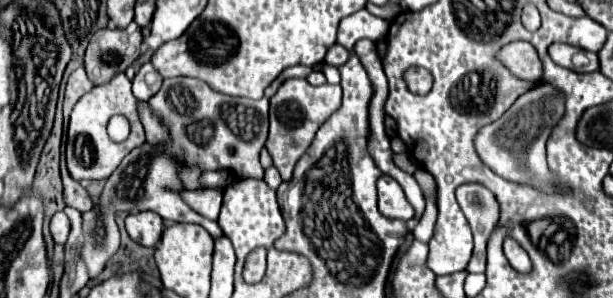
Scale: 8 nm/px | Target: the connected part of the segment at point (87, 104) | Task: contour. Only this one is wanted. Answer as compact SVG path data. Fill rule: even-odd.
M117 74L109 84L95 86L87 94L83 94L71 112L69 130L67 130L67 146L65 146L69 176L77 182L85 178L95 178L95 180L109 178L109 174L119 166L119 162L143 142L145 142L145 130L143 130L143 124L139 122L137 98L131 92L131 82L127 80L125 74ZM113 114L123 114L131 122L131 136L121 144L111 142L107 136L107 122Z

